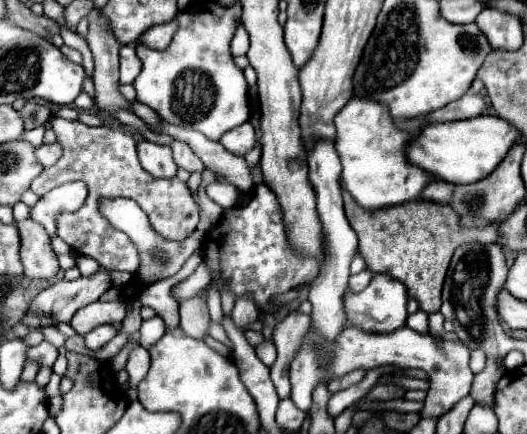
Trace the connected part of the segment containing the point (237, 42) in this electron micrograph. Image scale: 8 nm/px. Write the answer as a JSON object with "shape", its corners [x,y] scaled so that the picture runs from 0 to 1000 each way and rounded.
{"shape":[[[461,62],[450,67],[442,94],[438,94],[438,127],[450,131],[450,127],[465,127],[472,113],[472,85],[469,85],[469,71]]]}

